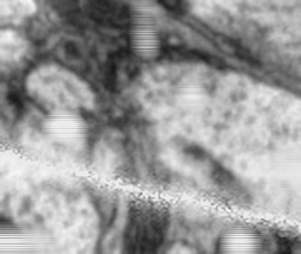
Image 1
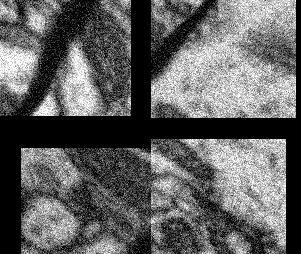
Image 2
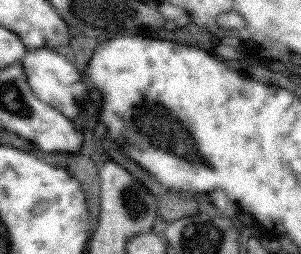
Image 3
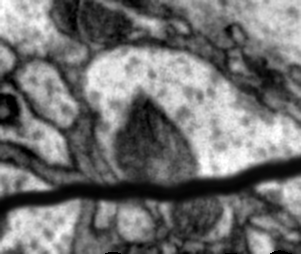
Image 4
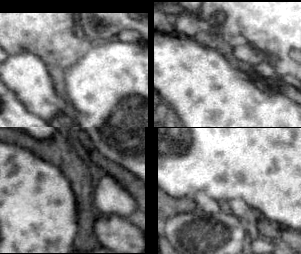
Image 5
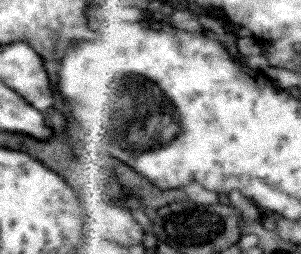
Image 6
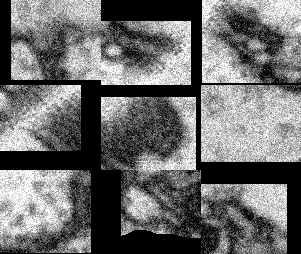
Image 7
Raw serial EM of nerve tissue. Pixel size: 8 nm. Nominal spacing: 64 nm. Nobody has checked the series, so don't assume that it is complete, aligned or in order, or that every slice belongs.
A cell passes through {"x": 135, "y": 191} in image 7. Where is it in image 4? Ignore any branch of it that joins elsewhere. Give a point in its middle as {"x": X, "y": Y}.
{"x": 133, "y": 225}

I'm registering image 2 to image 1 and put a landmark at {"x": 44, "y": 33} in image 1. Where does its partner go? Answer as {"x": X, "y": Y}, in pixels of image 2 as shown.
{"x": 95, "y": 206}

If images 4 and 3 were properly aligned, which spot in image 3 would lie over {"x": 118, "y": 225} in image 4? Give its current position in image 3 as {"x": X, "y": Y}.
{"x": 121, "y": 243}

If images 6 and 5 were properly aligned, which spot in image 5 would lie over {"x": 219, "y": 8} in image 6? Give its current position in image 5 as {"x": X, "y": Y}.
{"x": 221, "y": 16}

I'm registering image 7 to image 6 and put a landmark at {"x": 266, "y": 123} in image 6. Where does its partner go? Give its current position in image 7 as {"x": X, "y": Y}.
{"x": 272, "y": 114}

